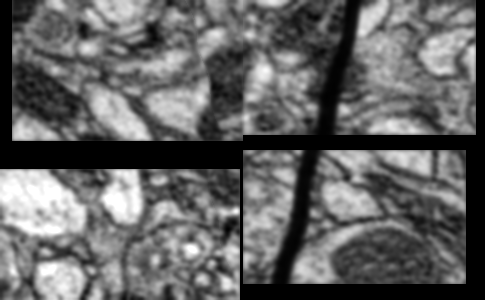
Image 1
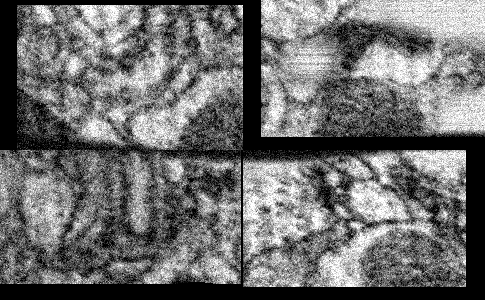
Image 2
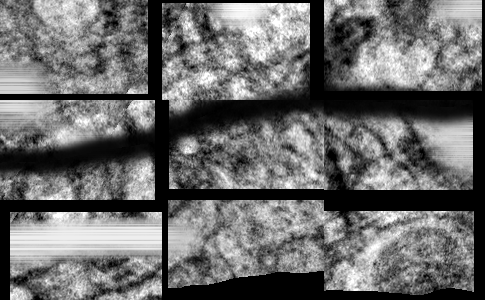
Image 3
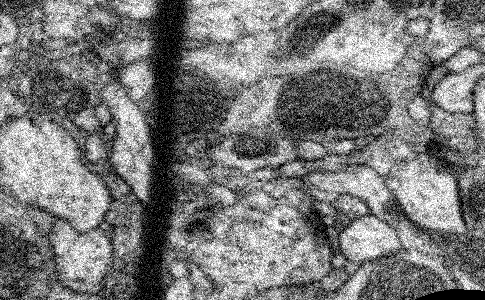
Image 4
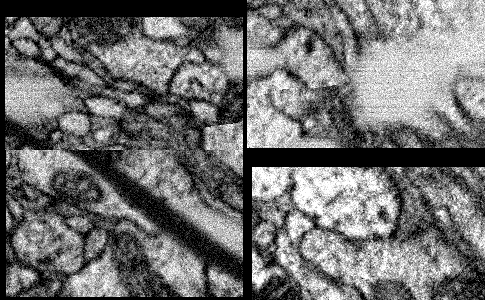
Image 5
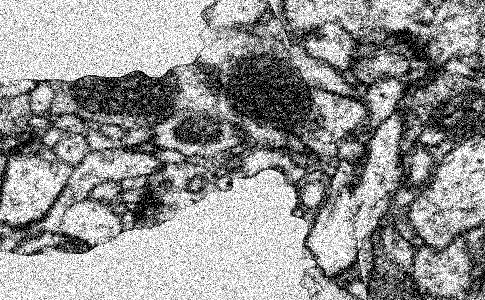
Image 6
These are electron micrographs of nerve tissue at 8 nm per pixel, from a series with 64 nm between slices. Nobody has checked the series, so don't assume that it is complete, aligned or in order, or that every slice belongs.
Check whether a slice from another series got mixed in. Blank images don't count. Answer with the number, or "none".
5

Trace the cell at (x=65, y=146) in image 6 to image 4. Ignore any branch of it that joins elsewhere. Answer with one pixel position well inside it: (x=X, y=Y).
(x=374, y=155)

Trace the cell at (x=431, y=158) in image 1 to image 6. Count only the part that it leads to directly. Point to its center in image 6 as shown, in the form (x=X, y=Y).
(x=33, y=177)

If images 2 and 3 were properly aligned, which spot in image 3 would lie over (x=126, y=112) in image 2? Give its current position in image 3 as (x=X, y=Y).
(x=95, y=121)

